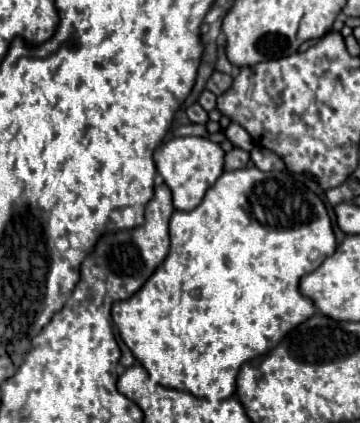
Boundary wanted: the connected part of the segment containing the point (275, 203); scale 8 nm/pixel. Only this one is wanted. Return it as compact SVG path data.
M242 168L242 170L224 172L216 180L216 184L206 192L202 204L196 206L192 212L176 210L170 220L170 240L172 240L172 244L170 244L170 252L168 252L166 260L158 266L158 270L148 278L148 282L132 298L128 298L124 302L116 302L112 306L112 320L118 328L124 344L132 350L134 358L140 360L142 366L148 370L152 382L162 384L166 388L170 386L170 388L176 388L182 392L190 392L190 394L194 394L198 398L206 398L206 400L226 400L236 392L236 374L244 362L270 352L274 346L278 346L278 342L290 330L294 330L294 326L306 322L306 318L316 314L314 302L308 296L304 296L302 292L298 292L298 284L304 274L316 270L324 262L324 258L328 258L336 252L336 236L332 230L332 220L328 216L324 202L308 188L306 178L286 172L286 170L262 172L258 168Z

